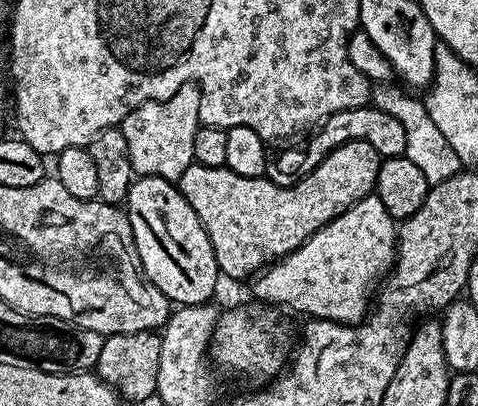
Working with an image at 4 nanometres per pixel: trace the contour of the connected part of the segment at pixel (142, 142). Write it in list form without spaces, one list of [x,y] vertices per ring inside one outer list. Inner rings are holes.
[[[182,87],[169,101],[146,101],[128,117],[121,120],[119,128],[127,139],[131,167],[137,177],[172,178],[173,152],[181,152],[182,162],[193,161],[195,135],[199,128],[199,93],[196,88]]]

